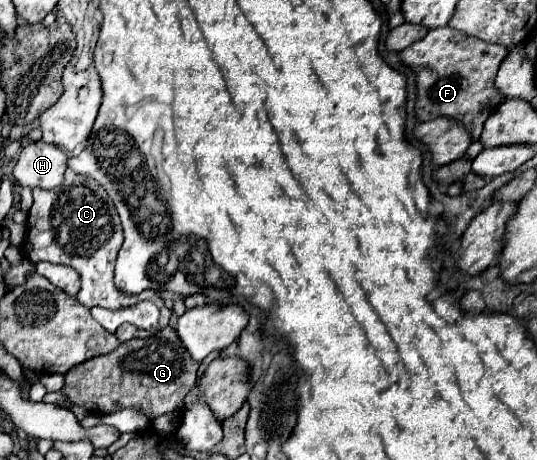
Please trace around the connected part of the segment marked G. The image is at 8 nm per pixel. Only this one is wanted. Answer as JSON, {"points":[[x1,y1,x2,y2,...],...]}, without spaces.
{"points":[[172,325,158,331,148,339,130,339,116,351,100,357,92,357,82,365,70,369,64,377,62,393,72,405,86,407,90,413,114,413,126,407,142,409,150,419,158,415,178,411,184,407,184,399,196,385,198,363,182,345]]}

